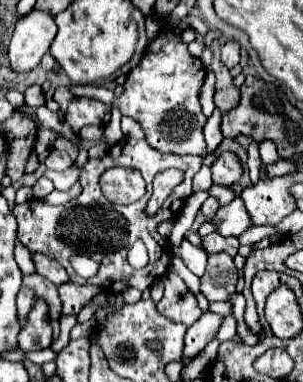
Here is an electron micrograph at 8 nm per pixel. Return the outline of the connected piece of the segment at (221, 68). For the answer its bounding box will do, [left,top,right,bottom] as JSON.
[210,40,240,112]

